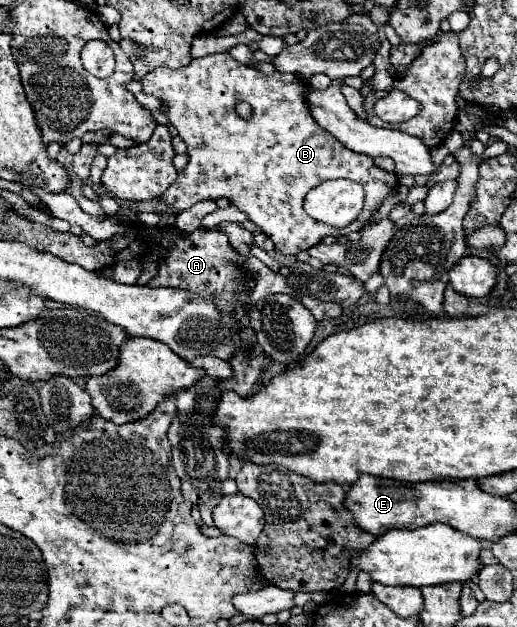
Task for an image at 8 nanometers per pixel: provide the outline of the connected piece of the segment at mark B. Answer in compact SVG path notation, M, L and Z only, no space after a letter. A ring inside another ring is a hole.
M224 52L196 58L180 70L156 68L148 72L142 78L142 90L170 104L170 110L166 112L168 122L170 126L176 128L178 136L186 142L188 156L190 156L186 168L178 172L178 178L162 194L162 204L158 206L156 212L166 212L168 206L172 206L172 212L178 214L202 200L228 198L232 206L242 210L248 216L248 220L252 220L260 228L260 232L264 232L274 242L276 252L284 256L308 250L314 244L318 244L324 236L348 236L350 232L362 230L368 218L398 188L398 176L394 172L386 172L374 166L374 160L370 156L348 150L344 144L334 140L332 134L328 134L328 130L324 130L312 118L312 112L308 110L308 100L306 100L306 88L308 84L296 74L290 74L290 82L288 82L286 74L280 74L280 72L262 74L260 70L244 66L244 64L232 64L230 70L224 74ZM224 96L230 98L230 102L232 100L248 102L252 106L252 118L242 120L238 114L224 114ZM334 178L348 178L364 186L366 220L356 220L348 228L332 228L328 224L316 222L312 216L306 214L304 196L308 194L308 190Z

